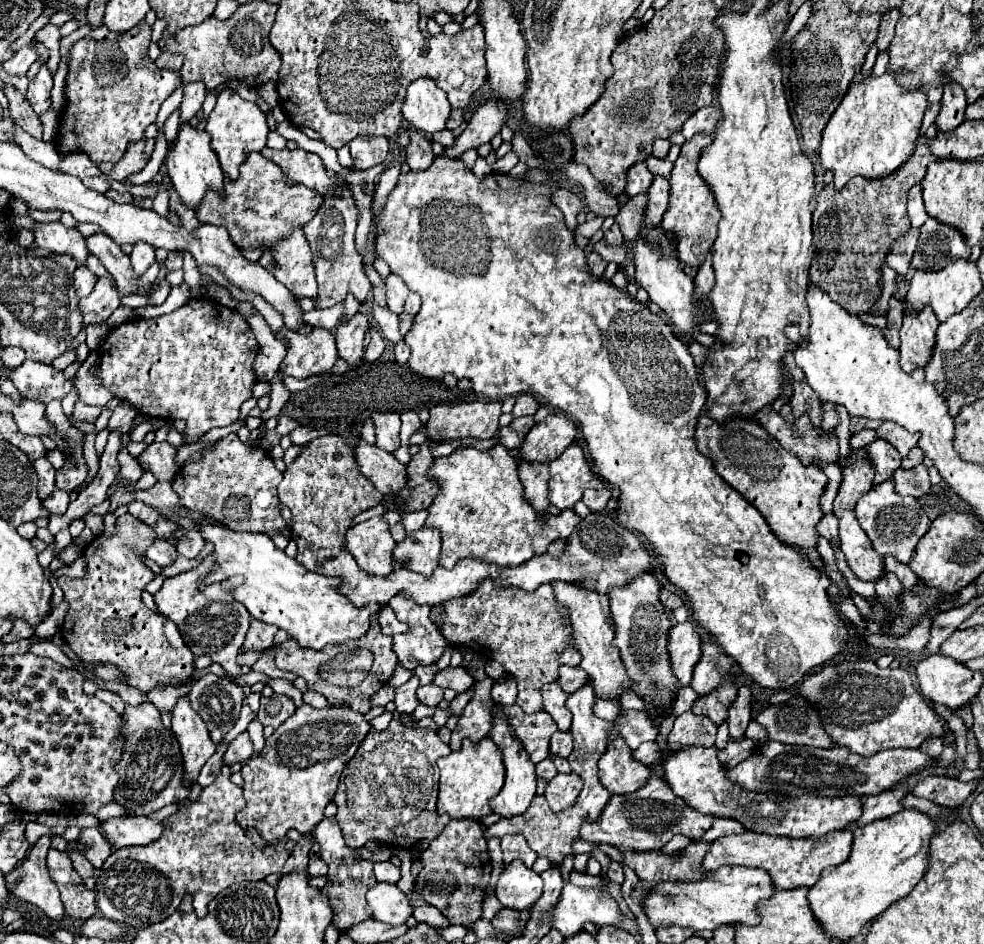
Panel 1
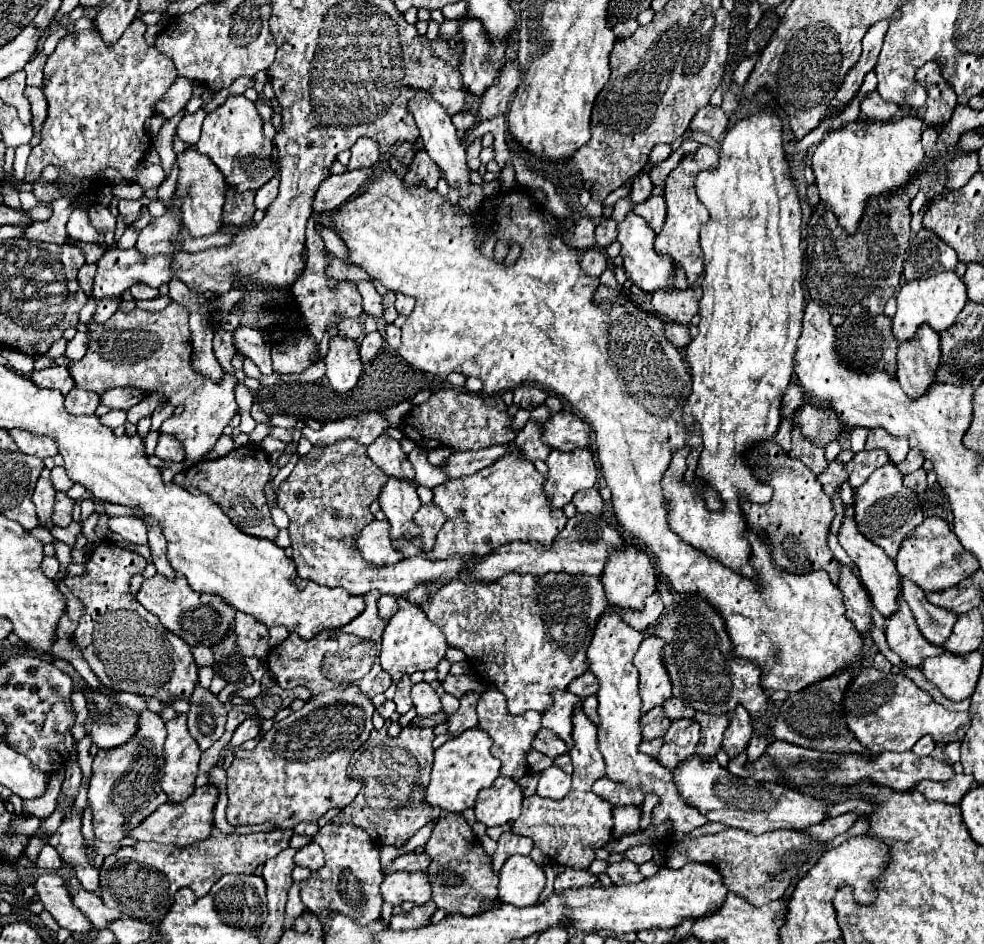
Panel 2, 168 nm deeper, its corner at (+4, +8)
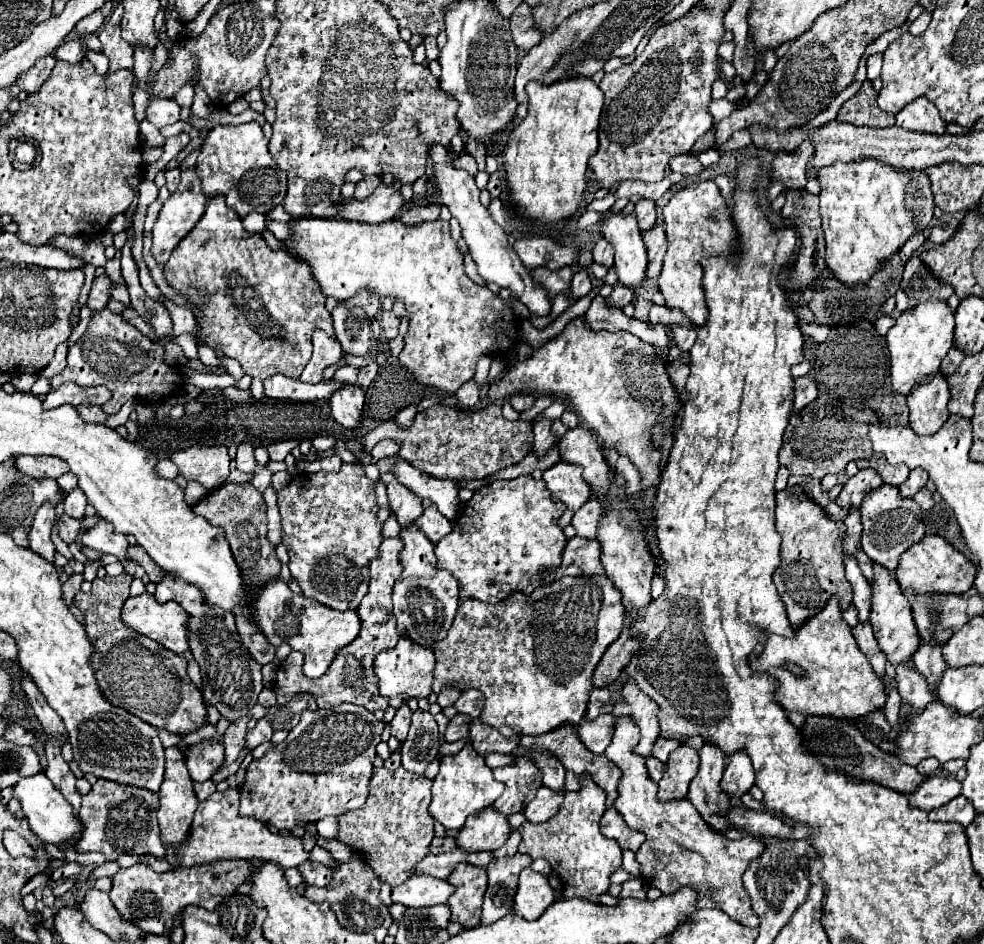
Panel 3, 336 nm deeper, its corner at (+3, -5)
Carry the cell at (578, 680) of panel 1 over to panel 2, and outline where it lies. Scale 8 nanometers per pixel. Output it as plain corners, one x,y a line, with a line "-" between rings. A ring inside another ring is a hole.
587,671
585,675
579,675
579,679
573,679
573,683
569,683
567,691
575,693
581,699
585,699
589,695
595,695
597,693
597,679
591,671

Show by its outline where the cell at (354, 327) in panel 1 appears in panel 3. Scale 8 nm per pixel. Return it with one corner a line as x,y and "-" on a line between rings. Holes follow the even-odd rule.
346,384
342,390
334,392
330,398
330,408
334,420
350,430
356,432
362,422
362,408
364,408
364,390
352,384

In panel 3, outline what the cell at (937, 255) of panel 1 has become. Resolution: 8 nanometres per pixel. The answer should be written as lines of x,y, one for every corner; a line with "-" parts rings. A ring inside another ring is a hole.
912,256
906,262
904,278
900,282
900,292
896,292
896,308
906,312
916,308
926,300
948,300
952,296
952,288
948,284
940,284
922,264
918,256

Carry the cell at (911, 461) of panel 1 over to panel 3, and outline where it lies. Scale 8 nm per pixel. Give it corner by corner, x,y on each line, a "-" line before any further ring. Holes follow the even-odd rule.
914,468
914,470
910,472
908,480
906,480
898,490
900,490
900,494
902,494
904,498
912,498
918,490
922,490
922,488
926,486
926,482
928,482
928,474
926,474
922,468

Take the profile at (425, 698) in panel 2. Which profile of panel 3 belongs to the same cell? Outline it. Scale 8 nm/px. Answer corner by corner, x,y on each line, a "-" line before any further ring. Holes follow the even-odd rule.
416,710
412,714
410,732
402,744
402,768
414,774
424,774
430,762
440,754
440,732
434,716
430,712

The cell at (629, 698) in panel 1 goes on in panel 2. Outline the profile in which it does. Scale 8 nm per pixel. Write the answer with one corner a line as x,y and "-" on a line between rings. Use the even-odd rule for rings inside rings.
669,697
669,703
663,703
663,711
669,719
681,719
681,717
693,717
695,715
695,709
689,707
683,699
677,699
677,697

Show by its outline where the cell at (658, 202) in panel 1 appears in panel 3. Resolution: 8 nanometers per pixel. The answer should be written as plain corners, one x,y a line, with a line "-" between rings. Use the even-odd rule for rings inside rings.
656,224
650,232
644,232
643,238
646,240
646,252
650,256
648,266
646,266
646,280
650,280
660,274
662,258
667,250
667,240
664,236
664,228
660,224

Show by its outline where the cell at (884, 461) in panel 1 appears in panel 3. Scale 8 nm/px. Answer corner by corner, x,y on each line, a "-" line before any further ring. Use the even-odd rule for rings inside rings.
868,468
868,470
860,470
856,476
852,476
852,478
844,484
840,496
836,498
836,504
838,504
840,508
844,508
844,510
860,508
862,498
864,498
868,492
876,490
878,486
882,486
882,478
878,476
878,472
872,472
870,468

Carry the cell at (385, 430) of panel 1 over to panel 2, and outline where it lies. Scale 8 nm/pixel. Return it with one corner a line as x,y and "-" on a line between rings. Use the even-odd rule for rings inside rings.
381,433
369,447
369,457
373,463
377,463
387,475
395,475
401,479
413,479
413,467
407,461
407,455
403,453
399,441
389,437
387,433

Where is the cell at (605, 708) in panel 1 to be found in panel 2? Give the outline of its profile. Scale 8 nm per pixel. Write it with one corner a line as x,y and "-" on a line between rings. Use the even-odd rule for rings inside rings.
589,695
589,699
583,699
583,711
587,713
587,717
597,725
599,717
597,717
597,697

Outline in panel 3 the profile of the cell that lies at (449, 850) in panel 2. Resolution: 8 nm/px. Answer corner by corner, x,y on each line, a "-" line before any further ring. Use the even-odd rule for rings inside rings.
458,864
450,874
448,882
456,888
448,904
452,910
452,920
468,928
480,924
482,898
486,892
486,870
470,864

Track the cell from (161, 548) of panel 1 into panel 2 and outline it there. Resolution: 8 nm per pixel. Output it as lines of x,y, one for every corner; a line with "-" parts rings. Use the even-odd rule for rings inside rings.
111,517
109,529
131,543
147,545
147,527
137,517

